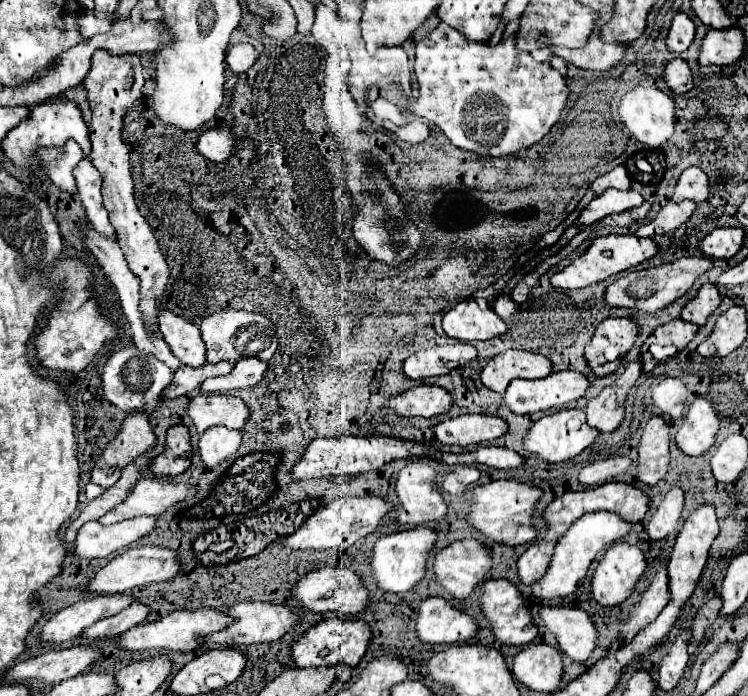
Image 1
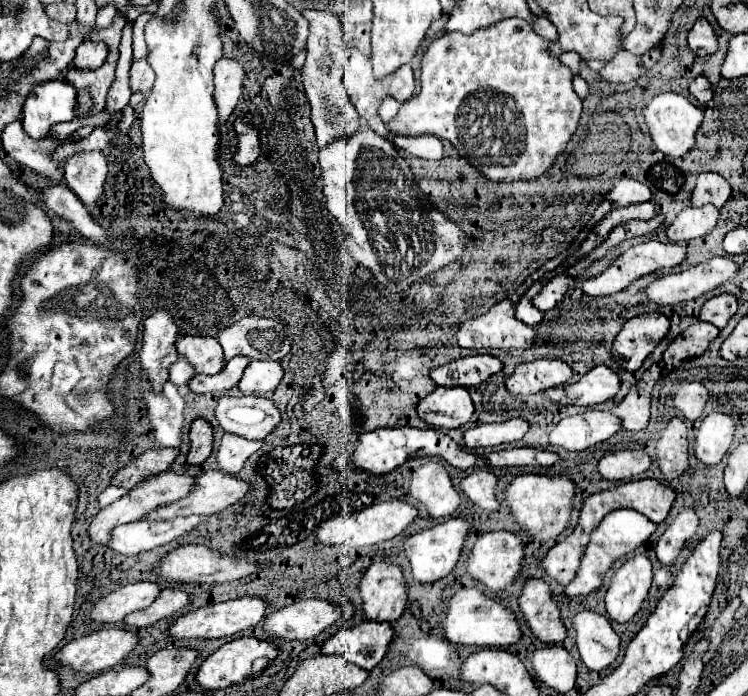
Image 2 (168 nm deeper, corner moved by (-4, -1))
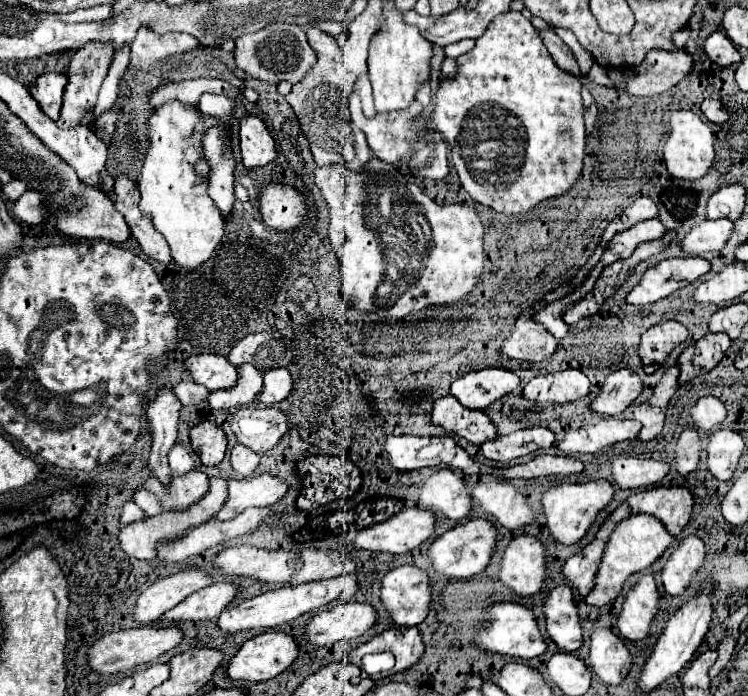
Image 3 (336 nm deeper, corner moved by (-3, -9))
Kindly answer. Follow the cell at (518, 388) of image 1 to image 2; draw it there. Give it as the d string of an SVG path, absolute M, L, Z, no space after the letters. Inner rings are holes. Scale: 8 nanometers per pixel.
M595 366L589 370L577 384L557 386L547 390L555 402L577 404L577 406L595 406L617 396L621 388L621 378L609 366Z

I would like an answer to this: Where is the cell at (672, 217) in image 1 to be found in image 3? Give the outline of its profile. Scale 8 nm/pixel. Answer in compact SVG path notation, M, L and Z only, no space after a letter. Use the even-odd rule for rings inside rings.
M726 218L704 220L684 236L680 248L692 256L700 256L704 252L718 252L730 238L730 232L732 232L732 222Z

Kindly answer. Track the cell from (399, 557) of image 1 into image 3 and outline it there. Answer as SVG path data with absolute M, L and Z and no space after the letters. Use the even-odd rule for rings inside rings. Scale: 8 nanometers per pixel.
M474 518L474 520L468 520L466 524L456 526L456 528L444 532L442 536L438 536L428 546L428 562L438 574L442 574L446 578L472 578L486 568L494 544L496 544L494 524L488 520Z

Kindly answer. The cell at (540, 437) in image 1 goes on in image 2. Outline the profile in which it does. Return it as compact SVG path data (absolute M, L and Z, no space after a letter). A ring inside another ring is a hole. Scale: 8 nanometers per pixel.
M589 410L577 416L567 416L553 428L549 444L561 446L569 452L581 452L619 432L621 424L623 422L617 416L601 410Z

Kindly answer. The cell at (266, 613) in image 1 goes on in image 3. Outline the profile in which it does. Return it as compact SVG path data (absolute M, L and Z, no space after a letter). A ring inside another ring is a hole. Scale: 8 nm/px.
M344 602L330 610L312 616L304 624L304 634L312 646L332 646L340 640L350 640L376 622L376 610L370 604Z

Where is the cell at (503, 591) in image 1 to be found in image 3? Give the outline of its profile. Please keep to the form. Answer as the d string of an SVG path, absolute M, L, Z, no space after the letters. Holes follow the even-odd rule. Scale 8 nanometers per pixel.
M556 586L544 600L546 632L554 644L566 652L574 652L582 646L582 630L578 624L578 608L574 604L572 588Z

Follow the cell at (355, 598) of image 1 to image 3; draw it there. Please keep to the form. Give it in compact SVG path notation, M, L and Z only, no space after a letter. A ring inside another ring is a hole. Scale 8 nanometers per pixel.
M398 566L382 578L380 600L392 624L418 626L430 606L430 584L426 572L414 566Z

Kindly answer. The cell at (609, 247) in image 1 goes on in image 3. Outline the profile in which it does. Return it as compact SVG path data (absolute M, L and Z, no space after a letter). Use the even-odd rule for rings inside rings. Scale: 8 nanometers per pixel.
M700 256L686 258L666 258L656 266L650 266L642 280L628 292L628 304L650 304L656 302L674 290L694 282L710 270L710 262Z

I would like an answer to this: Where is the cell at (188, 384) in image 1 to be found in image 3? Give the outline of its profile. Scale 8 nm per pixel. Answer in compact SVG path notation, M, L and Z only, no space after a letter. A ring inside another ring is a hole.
M242 364L238 368L238 380L232 388L214 390L208 394L212 408L240 408L250 404L262 388L262 374L252 364Z

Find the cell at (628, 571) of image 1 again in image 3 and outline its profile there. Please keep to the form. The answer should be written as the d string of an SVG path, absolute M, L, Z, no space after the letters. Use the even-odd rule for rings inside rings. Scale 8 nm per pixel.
M642 574L640 580L628 590L622 610L616 620L616 628L620 636L628 640L642 640L650 622L658 610L658 590L652 574Z

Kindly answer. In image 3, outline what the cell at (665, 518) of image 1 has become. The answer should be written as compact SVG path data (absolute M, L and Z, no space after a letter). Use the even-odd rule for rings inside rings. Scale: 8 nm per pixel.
M690 534L686 536L662 568L662 582L668 594L682 594L690 584L694 572L702 566L704 560L704 542Z

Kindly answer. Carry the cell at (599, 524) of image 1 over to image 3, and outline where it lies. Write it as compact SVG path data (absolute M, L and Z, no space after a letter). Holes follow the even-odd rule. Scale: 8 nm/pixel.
M636 514L636 516L628 516L626 520L618 522L610 534L604 554L600 558L600 566L594 576L594 588L584 598L584 602L590 606L610 604L616 598L616 594L620 592L626 576L630 576L632 572L646 570L658 556L664 554L664 550L670 546L670 542L672 542L672 536L666 532L666 528L654 516Z

